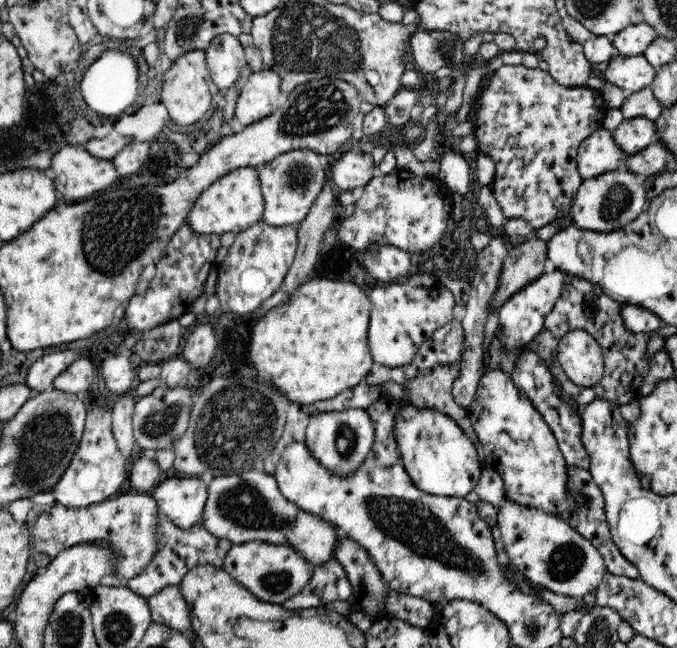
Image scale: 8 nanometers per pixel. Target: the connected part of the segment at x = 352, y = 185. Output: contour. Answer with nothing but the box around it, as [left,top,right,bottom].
[328,151,375,191]

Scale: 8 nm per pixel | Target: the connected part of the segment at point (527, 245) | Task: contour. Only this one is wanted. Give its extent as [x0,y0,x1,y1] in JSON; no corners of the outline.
[490,239,547,309]

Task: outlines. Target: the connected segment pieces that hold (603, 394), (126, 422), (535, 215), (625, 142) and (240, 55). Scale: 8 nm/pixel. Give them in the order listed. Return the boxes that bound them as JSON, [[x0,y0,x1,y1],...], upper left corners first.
[[536,276,649,406],[111,394,135,457],[469,63,606,229],[613,116,657,152],[204,34,247,92]]

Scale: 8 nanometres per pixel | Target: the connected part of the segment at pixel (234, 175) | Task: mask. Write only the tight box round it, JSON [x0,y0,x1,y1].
[186,168,265,234]

